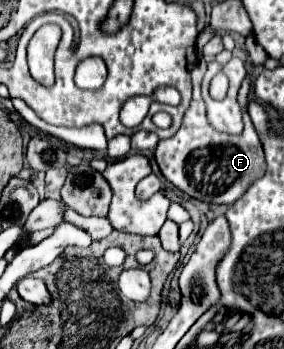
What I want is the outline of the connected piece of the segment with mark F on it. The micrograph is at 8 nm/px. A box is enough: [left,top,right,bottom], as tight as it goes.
[156,60,264,204]

